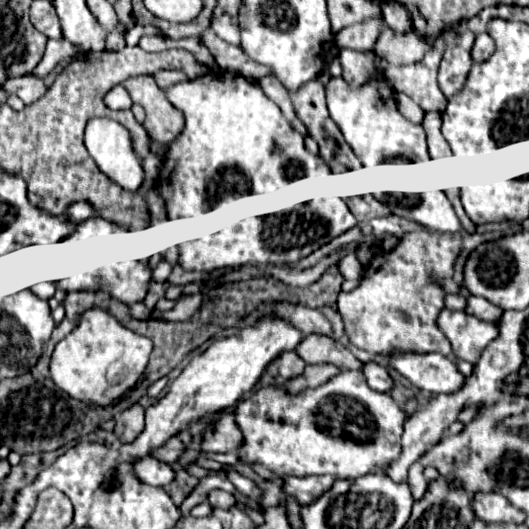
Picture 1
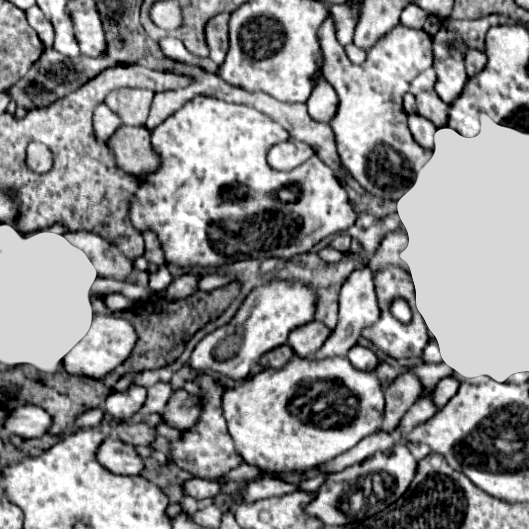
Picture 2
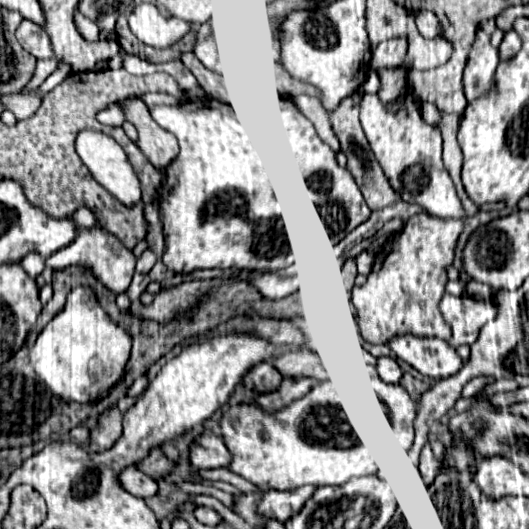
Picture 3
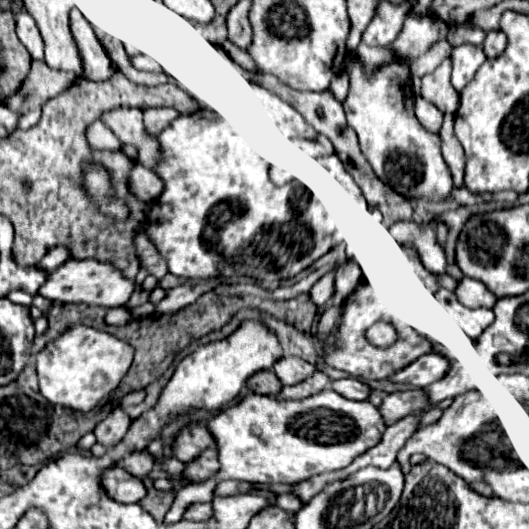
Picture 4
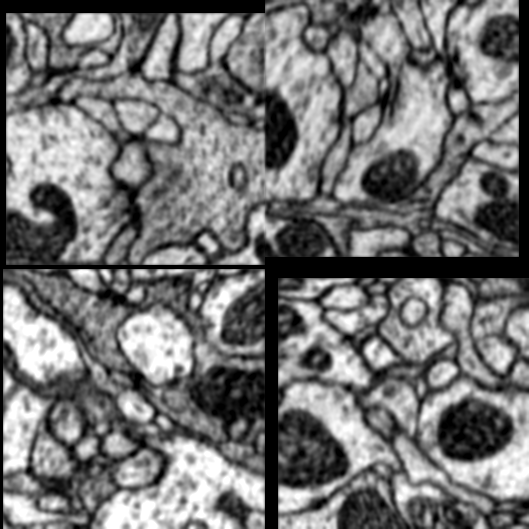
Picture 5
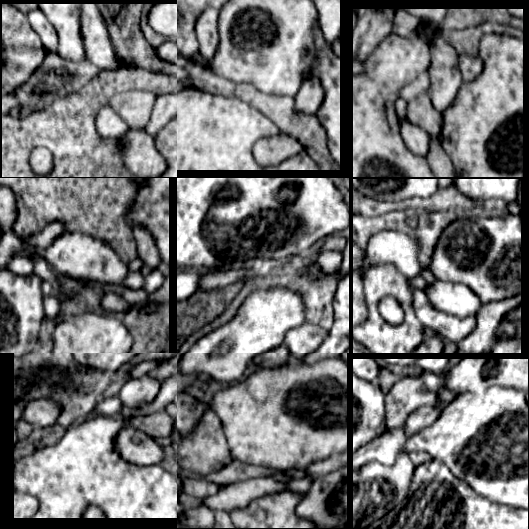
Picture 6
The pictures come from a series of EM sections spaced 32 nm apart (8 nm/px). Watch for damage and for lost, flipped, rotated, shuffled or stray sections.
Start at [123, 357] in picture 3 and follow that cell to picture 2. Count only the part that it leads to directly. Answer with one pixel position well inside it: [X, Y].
[95, 347]

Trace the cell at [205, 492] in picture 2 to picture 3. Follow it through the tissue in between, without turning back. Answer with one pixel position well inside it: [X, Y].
[207, 516]

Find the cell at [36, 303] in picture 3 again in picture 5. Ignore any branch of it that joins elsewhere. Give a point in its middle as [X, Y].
[250, 307]

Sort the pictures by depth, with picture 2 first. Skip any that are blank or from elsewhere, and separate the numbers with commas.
2, 6, 5, 4, 1, 3

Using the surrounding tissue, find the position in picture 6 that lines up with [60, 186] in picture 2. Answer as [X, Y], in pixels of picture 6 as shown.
[52, 188]

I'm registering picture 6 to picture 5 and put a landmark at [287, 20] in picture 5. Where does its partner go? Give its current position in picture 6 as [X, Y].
[499, 48]

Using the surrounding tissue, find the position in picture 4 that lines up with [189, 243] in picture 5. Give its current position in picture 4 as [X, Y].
[70, 260]

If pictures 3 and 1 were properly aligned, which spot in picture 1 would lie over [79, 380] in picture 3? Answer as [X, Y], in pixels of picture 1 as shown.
[99, 386]

